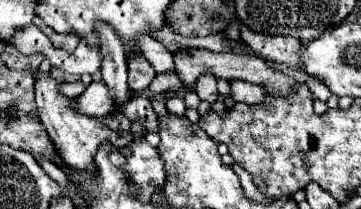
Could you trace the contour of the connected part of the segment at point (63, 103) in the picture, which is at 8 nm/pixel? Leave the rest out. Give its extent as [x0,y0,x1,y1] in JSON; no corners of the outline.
[36,72,133,172]

